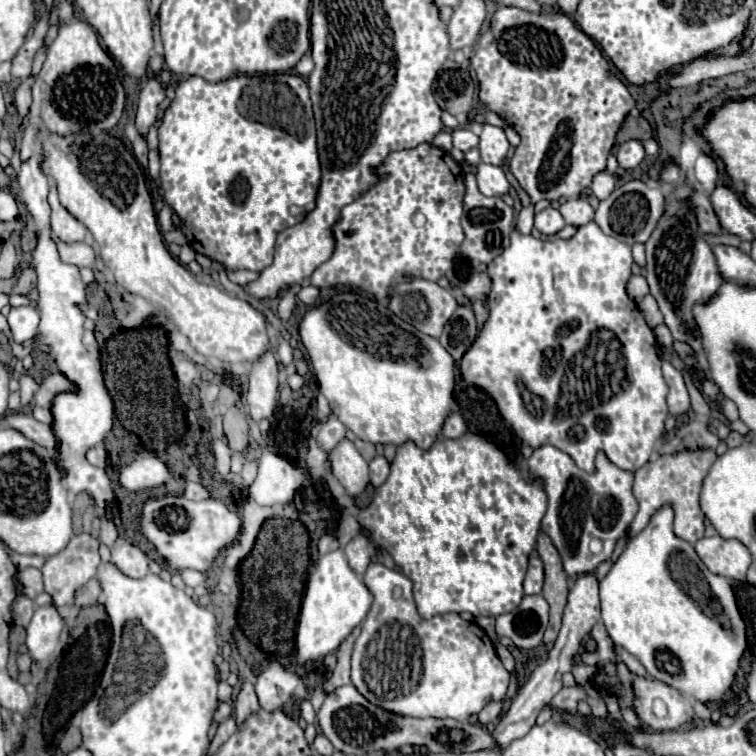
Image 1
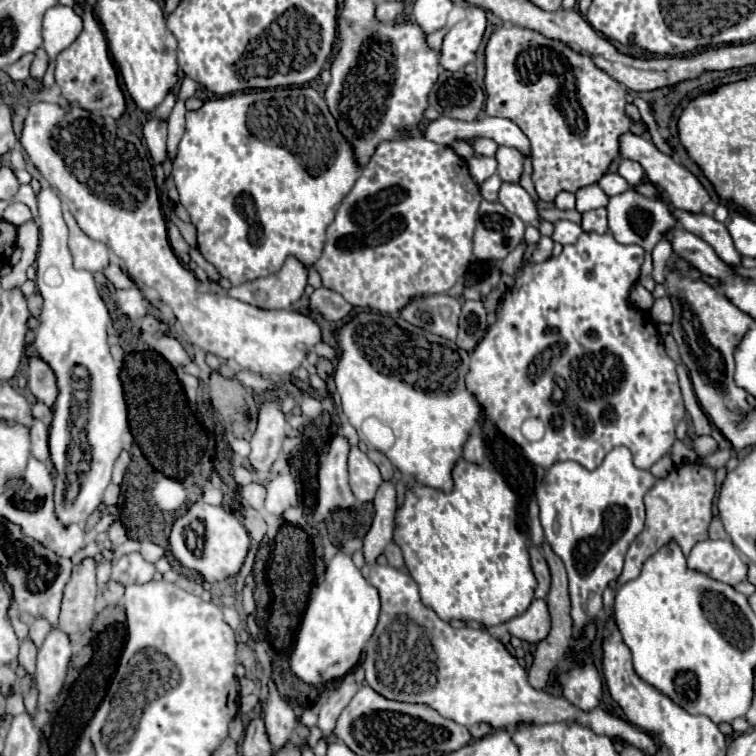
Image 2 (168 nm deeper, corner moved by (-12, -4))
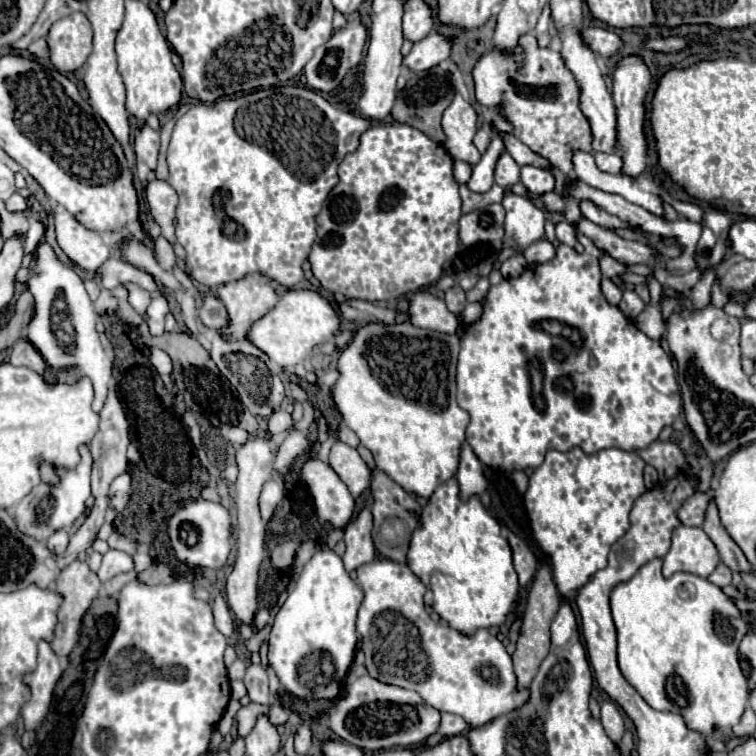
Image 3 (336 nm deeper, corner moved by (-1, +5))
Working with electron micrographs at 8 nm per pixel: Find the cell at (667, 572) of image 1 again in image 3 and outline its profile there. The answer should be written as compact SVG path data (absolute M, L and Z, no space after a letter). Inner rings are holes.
M655 558L647 564L643 564L627 582L621 582L613 588L611 592L611 614L613 614L613 622L617 628L617 642L619 642L619 668L621 674L625 676L625 680L637 688L637 692L649 702L649 706L657 708L657 710L669 710L675 714L685 716L685 722L689 724L689 728L701 732L703 736L711 736L713 728L719 730L729 730L731 726L735 726L746 709L749 699L748 679L744 676L741 666L739 666L739 644L743 640L743 636L747 634L747 622L741 618L741 610L737 608L737 604L713 582L709 582L707 578L695 576L695 574L685 574L685 572L677 572L669 578L665 578L661 574L661 558Z

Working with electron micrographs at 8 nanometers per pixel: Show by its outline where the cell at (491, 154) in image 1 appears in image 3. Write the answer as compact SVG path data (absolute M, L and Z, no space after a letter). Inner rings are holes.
M503 152L499 156L499 160L497 160L495 182L499 186L513 186L513 184L519 182L519 166L517 166L517 162L507 152Z

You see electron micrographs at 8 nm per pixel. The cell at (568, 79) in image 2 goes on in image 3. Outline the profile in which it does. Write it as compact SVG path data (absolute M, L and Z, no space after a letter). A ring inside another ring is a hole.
M523 34L519 38L521 52L515 50L499 50L491 48L487 54L481 54L473 68L475 78L475 96L477 102L485 108L497 108L503 118L513 126L513 134L527 144L535 154L543 156L549 162L549 172L555 178L555 193L561 194L564 189L564 181L573 172L573 154L575 152L589 152L593 154L593 134L589 128L589 120L579 108L579 96L581 88L573 76L573 72L565 66L565 60L559 52L551 48L539 46L537 38L533 34Z

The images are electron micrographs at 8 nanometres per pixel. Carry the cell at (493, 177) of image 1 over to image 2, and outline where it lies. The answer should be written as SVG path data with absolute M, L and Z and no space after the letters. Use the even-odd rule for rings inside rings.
M502 183L500 187L500 203L516 213L524 223L538 227L540 225L540 215L536 209L536 203L532 201L532 197L518 185L518 183Z

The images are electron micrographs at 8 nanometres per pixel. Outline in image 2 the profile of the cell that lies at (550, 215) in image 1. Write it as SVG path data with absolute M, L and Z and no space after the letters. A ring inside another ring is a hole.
M560 219L554 225L556 225L556 229L554 229L552 239L558 241L558 243L562 243L562 245L576 243L578 237L580 237L580 233L582 233L582 227L576 225L576 223L572 223L572 221L568 221L568 219Z

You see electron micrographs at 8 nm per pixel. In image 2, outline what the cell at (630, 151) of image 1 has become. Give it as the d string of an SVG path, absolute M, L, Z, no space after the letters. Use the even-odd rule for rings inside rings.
M622 159L622 161L620 161L620 167L618 167L618 175L622 175L622 177L628 181L628 185L638 185L638 183L642 183L642 179L644 179L644 169L642 169L642 165L636 163L636 161Z

